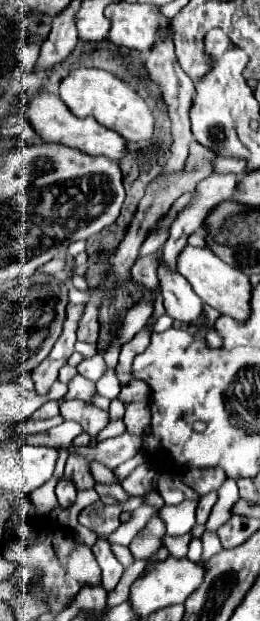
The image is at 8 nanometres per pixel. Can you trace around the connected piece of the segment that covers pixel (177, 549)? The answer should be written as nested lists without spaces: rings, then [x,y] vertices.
[[[191,534],[177,536],[177,538],[167,536],[165,542],[163,542],[163,546],[169,548],[169,554],[171,554],[171,556],[179,556],[179,558],[181,558],[181,556],[187,554],[187,544],[189,544],[189,540],[191,540]]]

